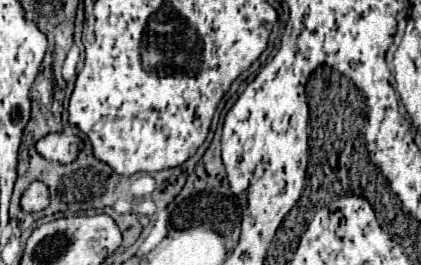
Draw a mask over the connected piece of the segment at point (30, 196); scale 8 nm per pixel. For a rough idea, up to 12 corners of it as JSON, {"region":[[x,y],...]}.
{"region":[[31,182],[21,196],[23,212],[41,212],[49,188]]}

